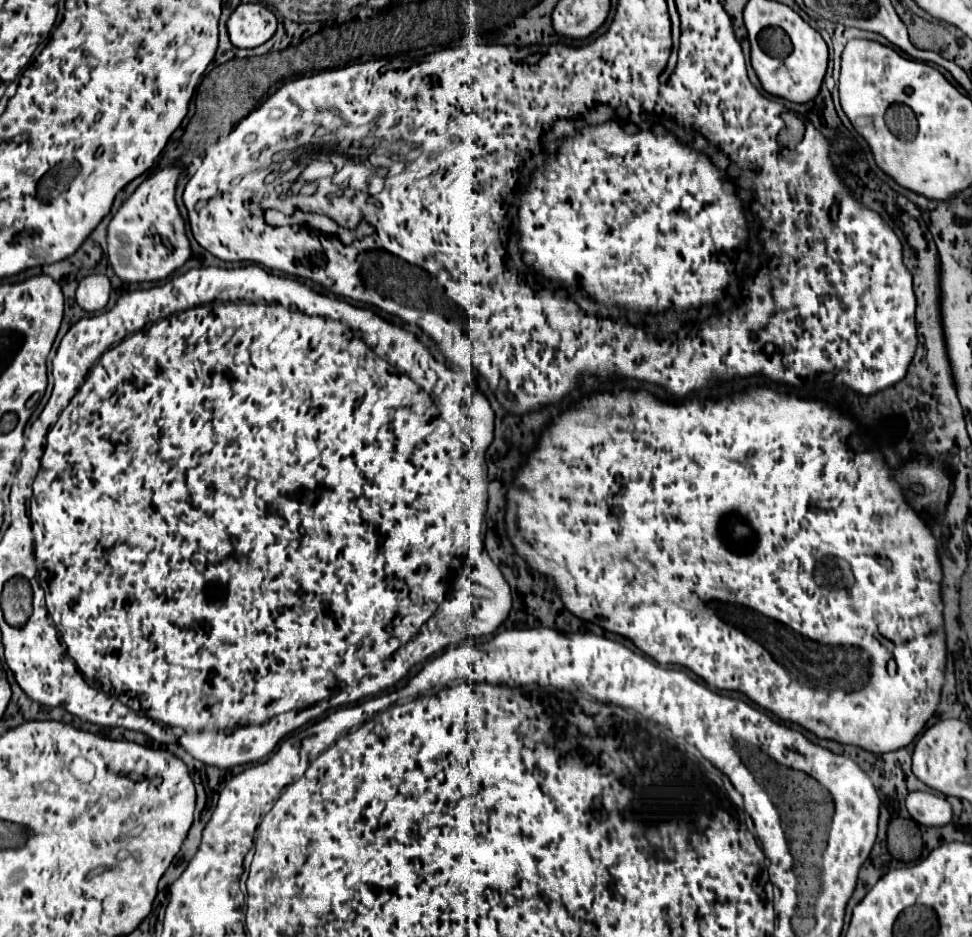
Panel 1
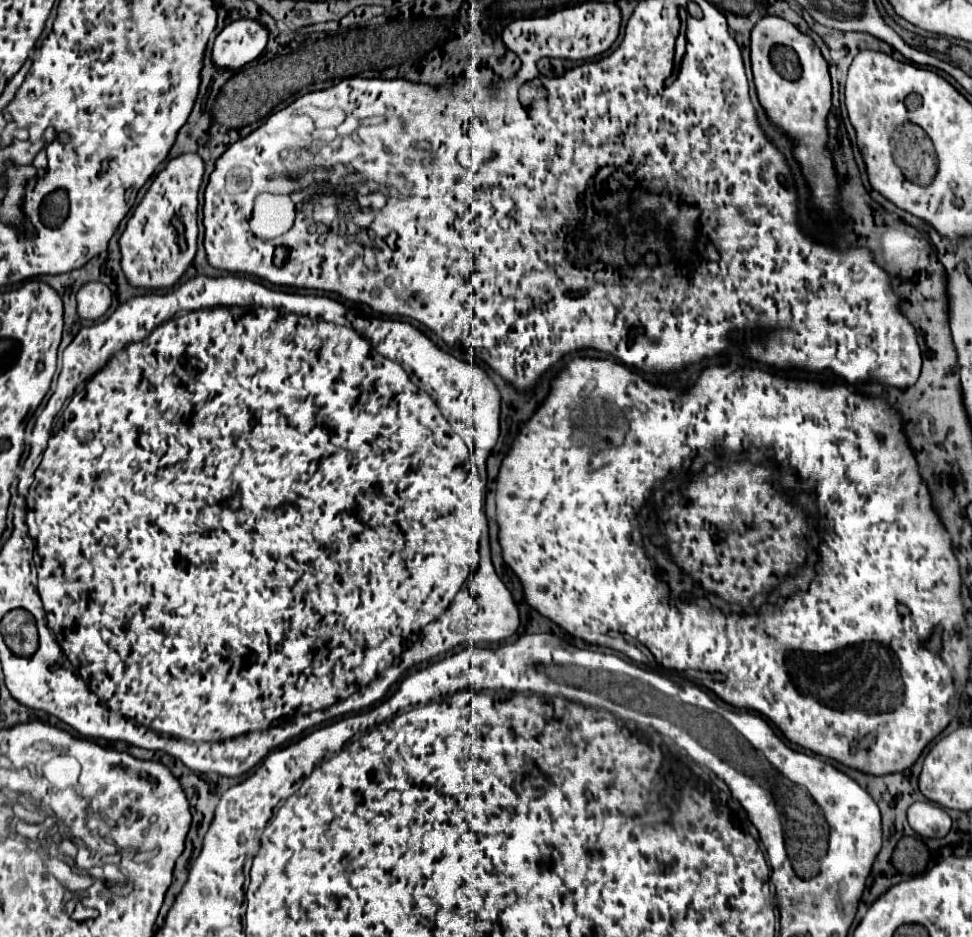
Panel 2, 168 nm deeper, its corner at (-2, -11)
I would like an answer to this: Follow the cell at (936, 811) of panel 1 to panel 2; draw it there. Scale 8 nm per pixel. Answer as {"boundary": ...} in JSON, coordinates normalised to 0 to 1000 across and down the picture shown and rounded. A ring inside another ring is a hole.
{"boundary":[[[940,856],[934,862],[934,879],[951,894],[971,894],[979,884],[971,862],[959,856]]]}

